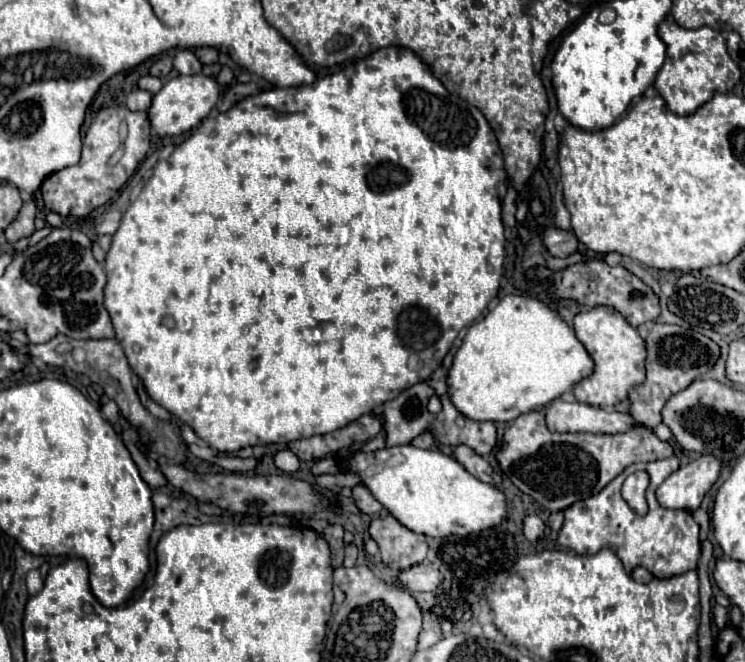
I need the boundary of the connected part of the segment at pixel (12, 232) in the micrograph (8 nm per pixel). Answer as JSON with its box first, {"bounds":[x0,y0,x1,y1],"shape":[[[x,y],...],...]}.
{"bounds":[4,198,36,244],"shape":[[[26,198],[26,204],[22,206],[20,214],[16,216],[16,220],[8,226],[8,230],[4,230],[4,236],[10,244],[14,244],[16,240],[20,240],[22,236],[24,238],[30,238],[34,234],[34,216],[36,216],[36,208],[34,204],[28,204],[28,202],[34,202],[32,198]]]}

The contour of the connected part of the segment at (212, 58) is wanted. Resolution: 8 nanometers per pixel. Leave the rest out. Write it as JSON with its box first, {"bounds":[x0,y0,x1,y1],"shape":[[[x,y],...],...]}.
{"bounds":[194,48,218,64],"shape":[[[196,48],[194,54],[202,64],[214,64],[218,60],[218,52],[214,48]]]}

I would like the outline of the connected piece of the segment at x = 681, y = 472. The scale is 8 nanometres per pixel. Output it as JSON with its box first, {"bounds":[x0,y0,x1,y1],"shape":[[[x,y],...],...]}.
{"bounds":[658,454,722,510],"shape":[[[702,454],[666,478],[658,488],[658,502],[670,508],[696,510],[706,492],[718,480],[720,472],[722,460],[714,454]]]}

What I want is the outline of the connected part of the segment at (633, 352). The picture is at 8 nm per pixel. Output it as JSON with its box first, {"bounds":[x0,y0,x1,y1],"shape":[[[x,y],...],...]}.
{"bounds":[572,306,646,408],"shape":[[[596,306],[574,316],[574,332],[576,338],[584,344],[586,352],[594,360],[594,370],[590,376],[574,384],[572,394],[578,402],[600,406],[600,408],[614,408],[620,400],[628,398],[628,392],[638,386],[644,378],[644,362],[646,362],[646,344],[632,328],[622,314],[610,310],[610,306]]]}

